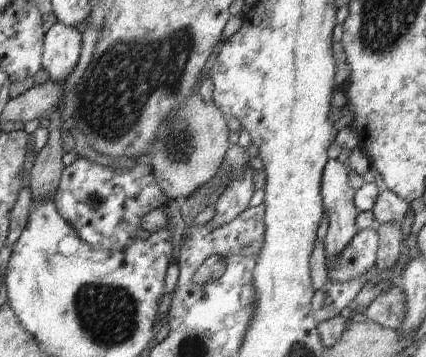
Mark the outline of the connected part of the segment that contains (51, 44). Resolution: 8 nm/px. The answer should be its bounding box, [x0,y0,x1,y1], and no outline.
[42,21,81,82]

